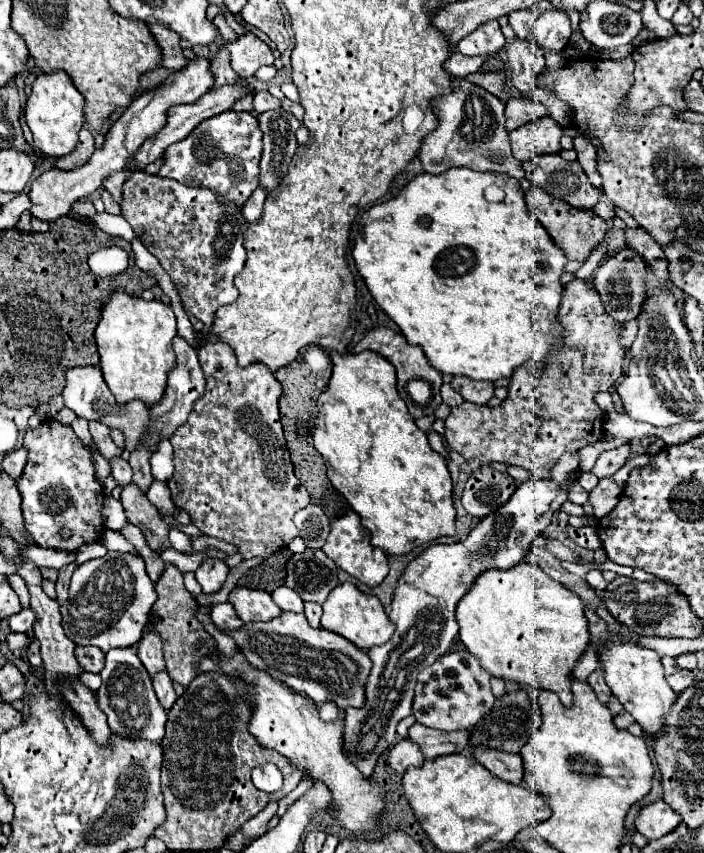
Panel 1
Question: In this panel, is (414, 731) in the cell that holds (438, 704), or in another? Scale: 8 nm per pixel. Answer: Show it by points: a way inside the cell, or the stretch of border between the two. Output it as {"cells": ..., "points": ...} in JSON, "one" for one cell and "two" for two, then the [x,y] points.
{"cells":"two","points":[[416,721],[420,722],[421,724],[424,724],[426,727],[434,728],[437,730],[444,730],[445,732],[454,732],[459,730],[470,731]]}

